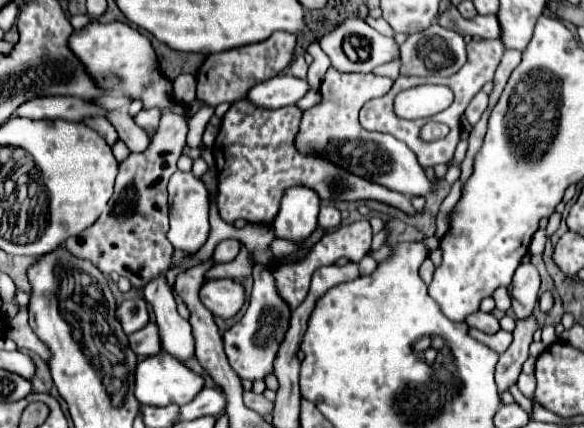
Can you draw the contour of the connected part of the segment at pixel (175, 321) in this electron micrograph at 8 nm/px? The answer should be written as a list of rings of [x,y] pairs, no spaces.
[[[160,273],[160,277],[154,277],[152,281],[148,281],[148,285],[144,285],[144,299],[154,309],[156,325],[160,327],[162,349],[180,361],[192,357],[194,355],[192,327],[176,311],[176,299],[172,295],[172,287],[166,279],[166,273]]]

